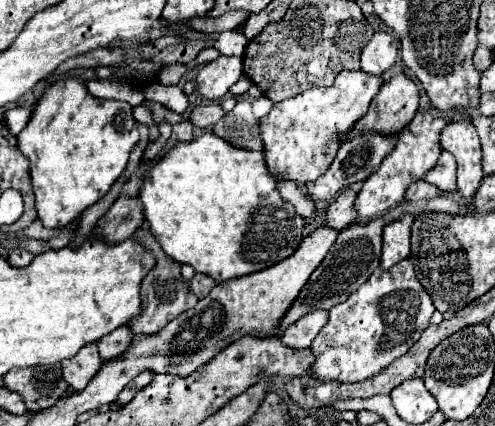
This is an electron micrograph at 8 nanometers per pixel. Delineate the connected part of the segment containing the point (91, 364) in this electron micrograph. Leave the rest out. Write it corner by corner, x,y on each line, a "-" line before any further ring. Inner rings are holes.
88,344
72,360
62,362
62,376
74,390
78,390
78,386
88,384
88,380
94,376
94,370
100,370
102,364
104,360
100,358
96,344

